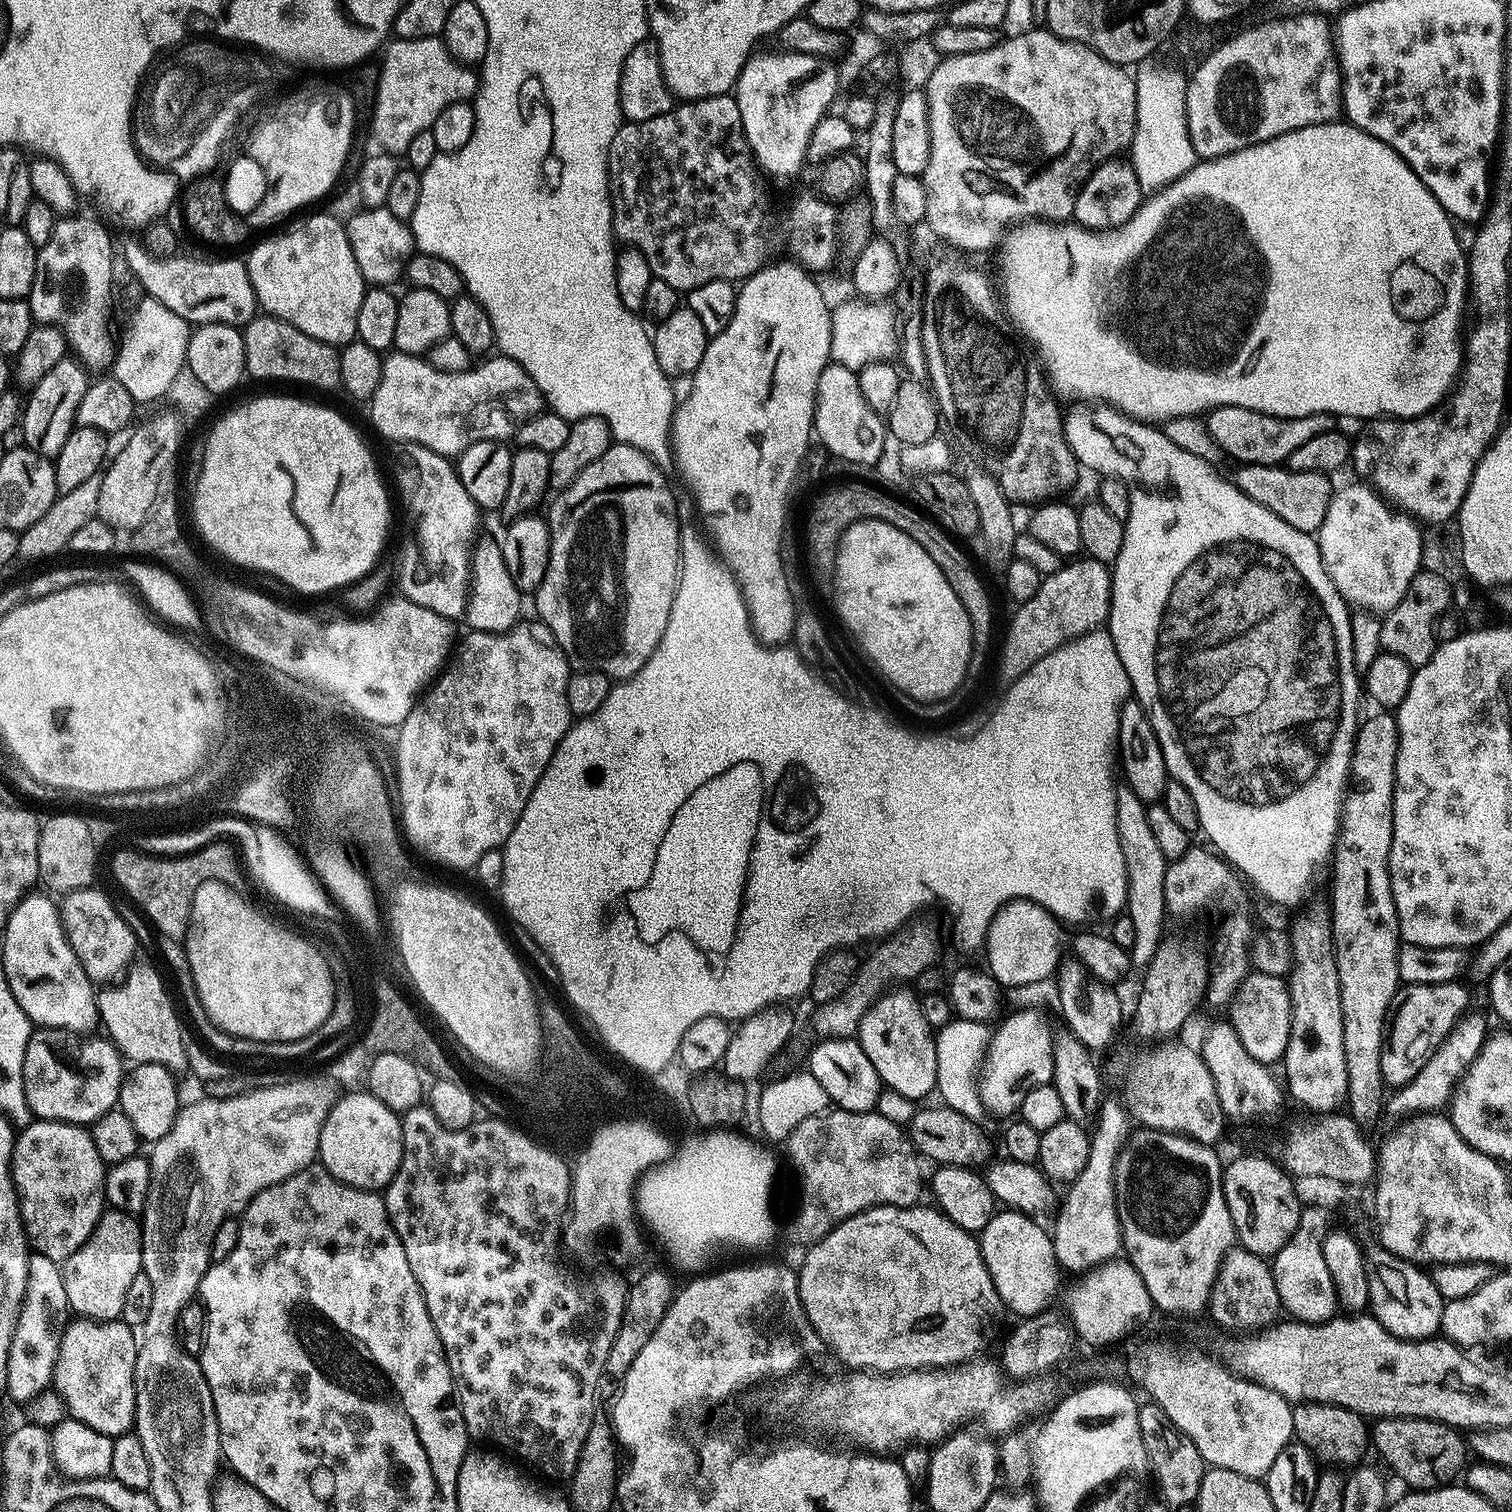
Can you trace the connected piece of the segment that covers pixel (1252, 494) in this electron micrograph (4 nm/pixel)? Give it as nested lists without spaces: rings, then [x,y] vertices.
[[[1245,464],[1237,467],[1234,482],[1254,502],[1266,506],[1282,522],[1290,522],[1294,530],[1302,530],[1309,534],[1319,533],[1322,522],[1326,518],[1326,510],[1332,501],[1334,484],[1322,472],[1290,472],[1284,466],[1266,464]]]

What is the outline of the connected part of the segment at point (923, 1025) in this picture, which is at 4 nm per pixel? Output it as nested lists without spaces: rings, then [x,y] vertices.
[[[893,987],[868,1007],[860,1022],[858,1039],[862,1050],[866,1050],[866,1058],[874,1062],[874,1070],[878,1070],[887,1087],[889,1084],[898,1095],[908,1100],[920,1100],[930,1095],[936,1084],[938,1045],[933,1028],[926,1022],[921,997],[908,988],[911,987]]]

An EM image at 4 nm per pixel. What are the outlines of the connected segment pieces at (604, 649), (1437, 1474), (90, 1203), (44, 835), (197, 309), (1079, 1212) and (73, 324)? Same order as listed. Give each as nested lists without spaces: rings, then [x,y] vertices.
[[[613,443],[612,447],[598,458],[598,462],[590,462],[586,470],[582,470],[570,482],[570,486],[559,489],[555,493],[556,501],[552,509],[546,513],[548,521],[548,533],[550,534],[550,554],[548,555],[548,569],[544,575],[544,581],[534,593],[536,599],[536,612],[539,623],[546,625],[554,634],[554,638],[560,643],[560,649],[565,656],[581,660],[581,665],[597,672],[605,672],[613,681],[628,680],[654,654],[654,650],[660,641],[660,635],[666,630],[666,622],[670,618],[670,610],[674,606],[676,586],[680,583],[680,516],[676,513],[676,500],[672,497],[672,488],[664,481],[660,473],[661,465],[652,457],[647,456],[641,448],[635,448],[629,444]]]
[[[1380,1418],[1375,1424],[1370,1432],[1371,1443],[1396,1471],[1397,1478],[1409,1484],[1409,1489],[1443,1488],[1451,1485],[1460,1471],[1460,1475],[1465,1471],[1464,1459],[1469,1459],[1470,1452],[1465,1437],[1457,1429],[1441,1424],[1439,1420],[1415,1418]]]
[[[36,1120],[15,1137],[12,1146],[11,1168],[12,1184],[16,1187],[16,1197],[20,1200],[20,1217],[24,1223],[24,1233],[28,1235],[29,1245],[31,1245],[35,1251],[41,1252],[41,1254],[51,1260],[57,1262],[68,1260],[70,1254],[74,1254],[74,1250],[81,1248],[86,1242],[86,1238],[90,1238],[94,1226],[99,1222],[100,1216],[106,1211],[106,1201],[104,1199],[104,1173],[106,1171],[106,1165],[94,1146],[91,1131],[89,1131],[87,1127],[79,1124],[63,1124],[61,1120]]]
[[[64,810],[57,816],[45,819],[40,825],[38,838],[38,866],[40,880],[53,893],[67,894],[74,890],[93,887],[96,881],[96,854],[98,848],[91,837],[91,826],[83,816],[75,816],[75,811]]]
[[[143,243],[128,244],[124,260],[147,295],[170,306],[189,325],[235,324],[243,326],[258,315],[254,286],[250,282],[247,263],[240,260],[191,260],[177,254],[169,260],[154,258],[144,249]]]
[[[1105,1099],[1098,1109],[1099,1116],[1100,1121],[1097,1122],[1096,1129],[1093,1127],[1090,1132],[1090,1158],[1086,1160],[1082,1174],[1073,1180],[1067,1189],[1068,1197],[1065,1200],[1063,1197],[1056,1232],[1054,1230],[1051,1233],[1061,1267],[1070,1266],[1074,1270],[1091,1269],[1119,1257],[1122,1252],[1120,1219],[1116,1213],[1116,1187],[1112,1179],[1116,1169],[1116,1158],[1130,1135],[1130,1117],[1119,1099]]]
[[[77,214],[57,219],[54,226],[54,234],[50,234],[50,242],[46,246],[38,249],[36,254],[36,269],[34,270],[34,286],[30,290],[27,299],[30,310],[32,311],[33,321],[37,325],[47,326],[49,328],[58,328],[64,336],[64,343],[67,351],[78,361],[81,368],[88,374],[104,374],[116,363],[116,353],[118,351],[117,337],[112,337],[112,328],[108,325],[108,307],[112,304],[112,236],[96,220],[91,220],[88,216]]]

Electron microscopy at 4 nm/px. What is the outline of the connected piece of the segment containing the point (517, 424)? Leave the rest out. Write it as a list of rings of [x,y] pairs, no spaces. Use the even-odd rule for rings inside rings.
[[[393,351],[385,355],[382,378],[370,401],[373,426],[388,440],[426,446],[445,458],[459,457],[460,453],[479,440],[504,442],[515,437],[516,429],[521,428],[531,416],[539,416],[545,411],[546,401],[534,378],[530,378],[530,374],[526,374],[526,370],[518,362],[503,354],[493,355],[488,359],[492,358],[493,360],[488,360],[477,368],[476,365],[469,367],[467,372],[446,374],[434,370],[427,359],[411,352]]]

